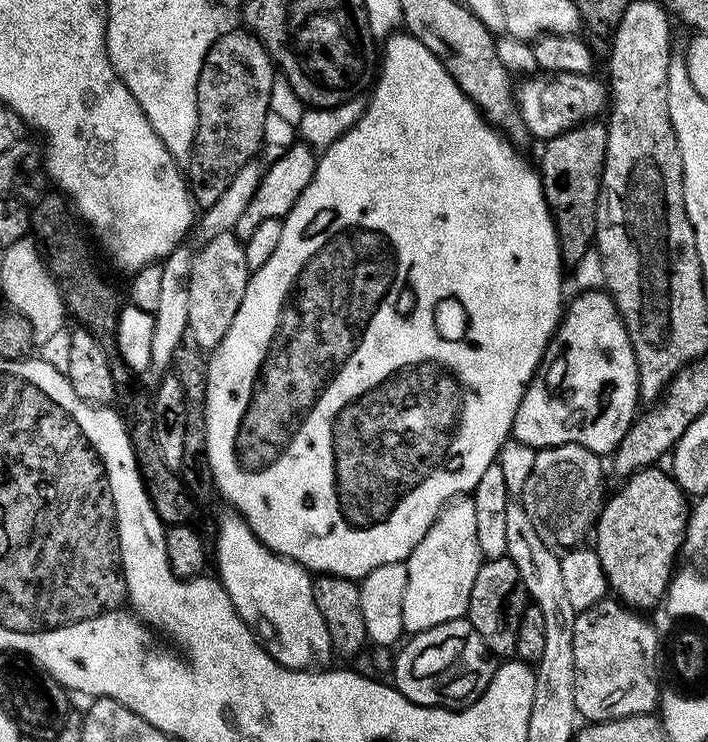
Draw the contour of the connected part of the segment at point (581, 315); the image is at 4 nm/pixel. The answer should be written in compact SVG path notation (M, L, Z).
M581 291L577 296L577 300L573 304L571 301L561 315L556 332L548 342L548 349L520 399L520 405L514 414L511 439L537 450L577 444L586 446L586 450L597 454L612 454L628 433L629 421L620 420L620 399L629 396L634 402L640 400L638 362L616 303L607 291Z

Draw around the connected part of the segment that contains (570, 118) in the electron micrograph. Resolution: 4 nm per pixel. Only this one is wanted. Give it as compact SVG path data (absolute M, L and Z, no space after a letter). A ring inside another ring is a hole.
M553 72L551 74L536 74L529 80L524 80L515 85L516 105L520 108L520 117L524 119L524 127L529 133L532 132L540 139L540 142L552 140L558 134L576 127L578 124L585 123L589 120L597 119L609 107L610 88L607 83L595 80L595 75L585 74L579 76L573 72Z

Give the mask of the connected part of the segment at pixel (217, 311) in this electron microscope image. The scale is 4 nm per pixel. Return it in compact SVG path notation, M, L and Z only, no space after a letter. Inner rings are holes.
M235 231L219 232L216 236L207 237L203 243L200 249L195 249L190 266L188 330L200 348L211 350L220 345L226 330L230 330L230 322L234 322L234 314L238 314L238 306L242 306L250 269L244 245Z

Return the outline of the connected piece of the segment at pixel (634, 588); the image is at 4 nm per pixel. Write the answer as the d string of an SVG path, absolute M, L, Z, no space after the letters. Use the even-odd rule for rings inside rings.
M653 466L632 473L613 496L611 493L605 499L594 525L594 547L608 579L608 587L615 599L633 610L652 608L659 600L661 603L667 597L668 584L674 575L672 563L675 562L680 547L685 547L686 544L690 500L676 485L675 479L665 469L664 472L660 466Z

